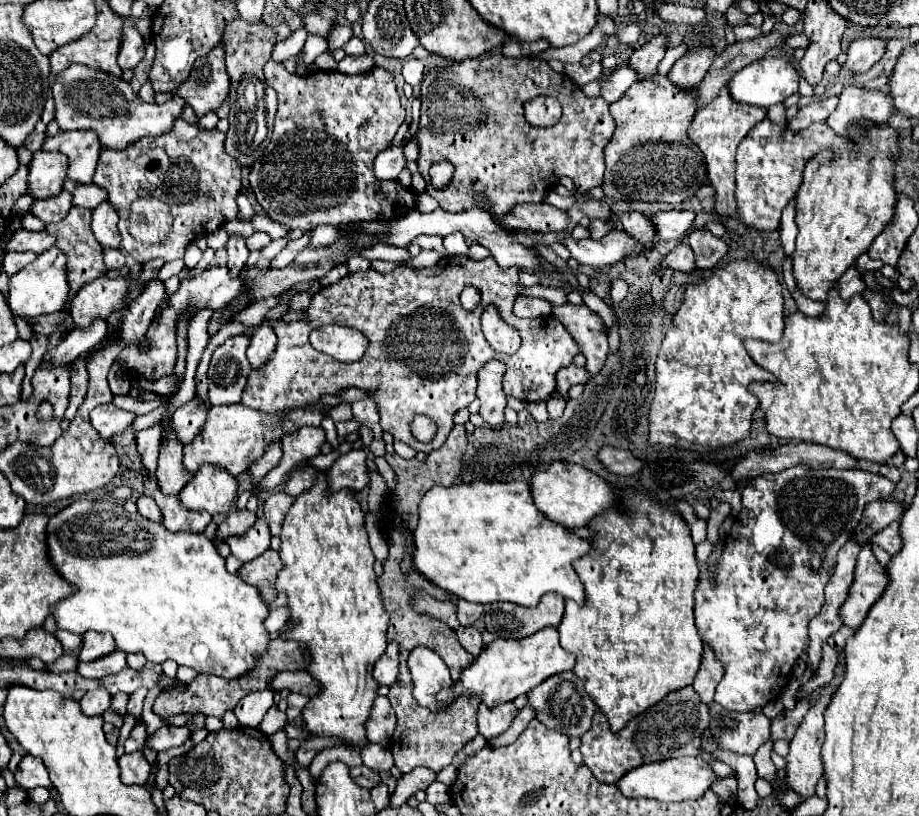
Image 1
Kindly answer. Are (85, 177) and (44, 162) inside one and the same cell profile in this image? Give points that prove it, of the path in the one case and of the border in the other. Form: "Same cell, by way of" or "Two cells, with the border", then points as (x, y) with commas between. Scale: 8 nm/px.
Two cells, with the border (42, 150), (48, 152), (59, 152), (68, 157), (69, 164), (66, 172), (67, 178)

